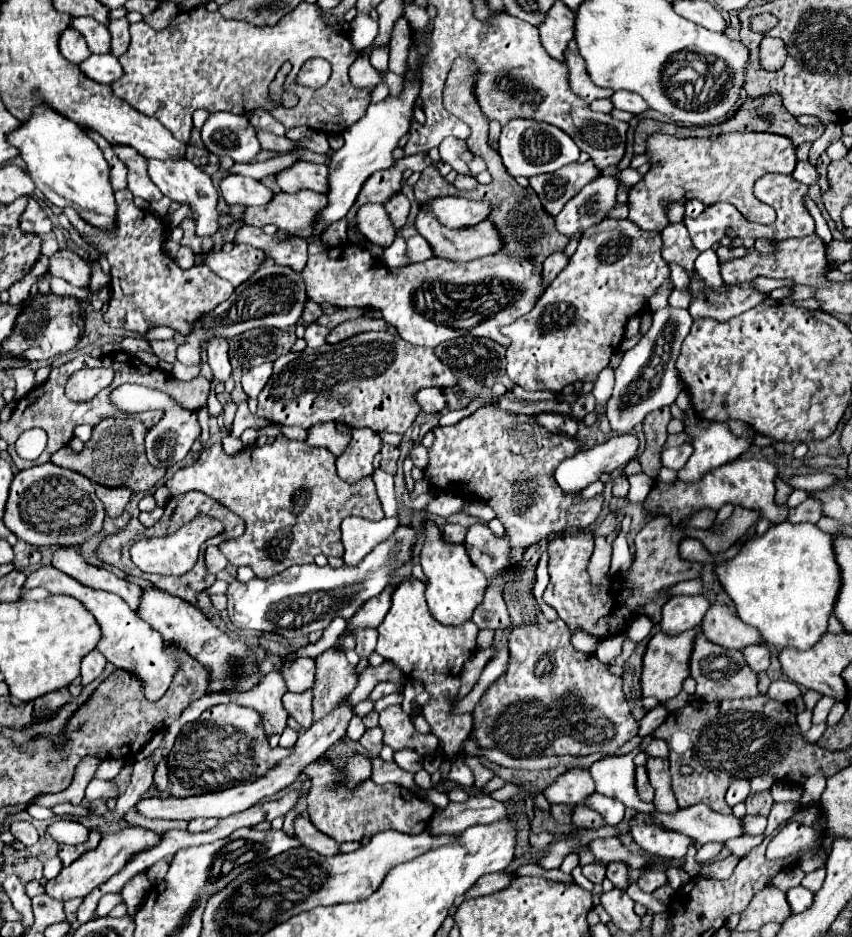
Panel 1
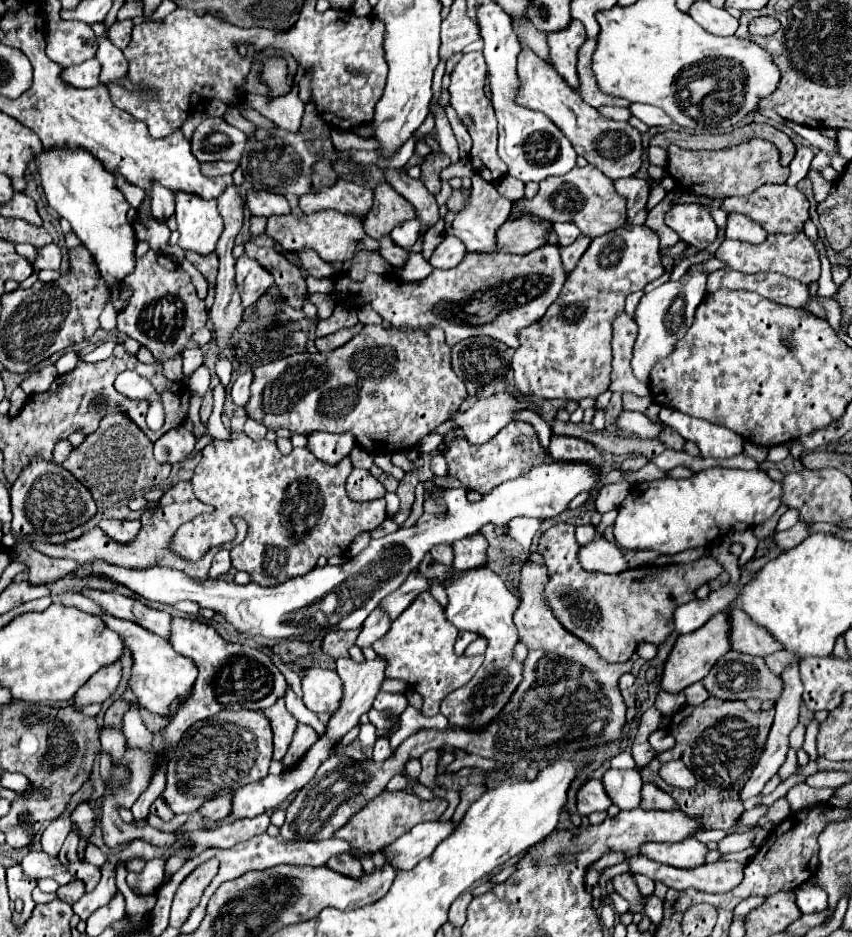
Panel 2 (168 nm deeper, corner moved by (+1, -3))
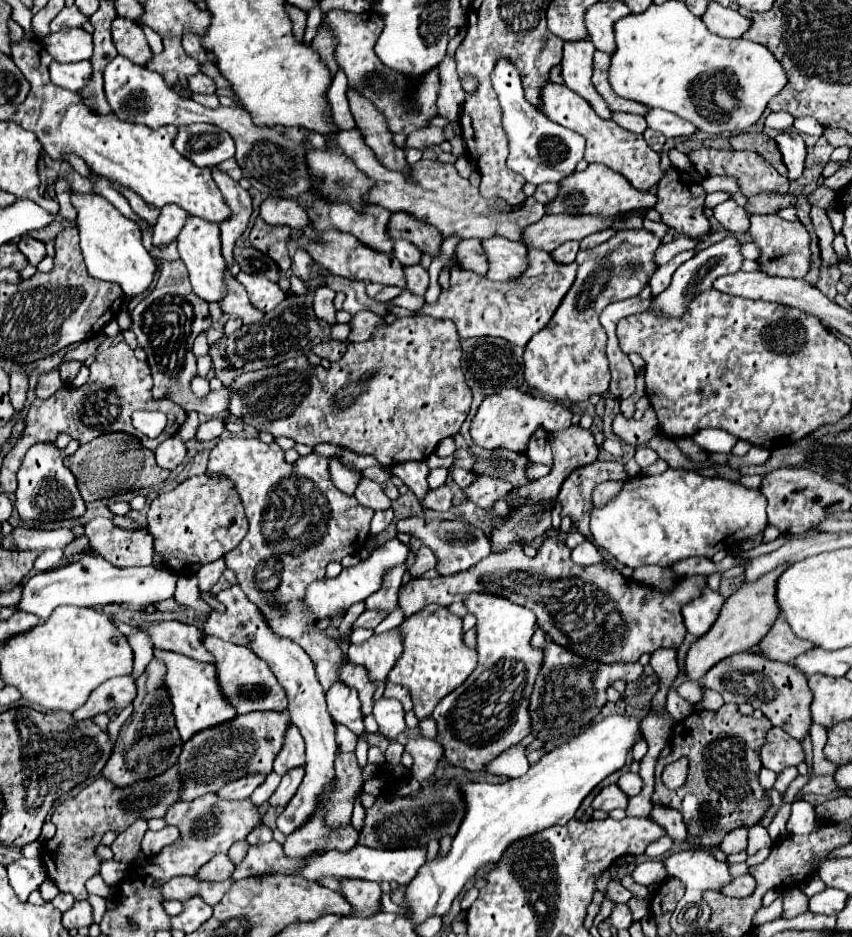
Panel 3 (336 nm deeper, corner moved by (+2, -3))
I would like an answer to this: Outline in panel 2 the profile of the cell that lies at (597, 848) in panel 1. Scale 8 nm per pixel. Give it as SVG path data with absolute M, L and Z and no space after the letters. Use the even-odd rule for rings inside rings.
M647 856L629 858L631 872L649 876L651 880L659 880L675 890L695 888L699 892L709 894L723 894L729 892L733 886L739 886L743 880L743 864L739 862L717 862L717 864L703 864L699 868L681 870L681 868L665 868L649 860Z

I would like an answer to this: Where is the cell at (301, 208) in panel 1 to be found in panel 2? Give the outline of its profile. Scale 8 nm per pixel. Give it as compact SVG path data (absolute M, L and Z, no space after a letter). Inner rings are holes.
M315 212L311 216L307 216L307 214L303 214L303 216L295 216L295 214L271 216L269 222L267 222L267 236L277 240L281 244L281 248L289 250L289 252L315 250L319 254L319 258L325 260L325 262L349 262L349 260L353 260L353 256L359 250L363 250L363 252L379 252L379 242L371 240L363 232L363 224L359 224L359 220L355 220L355 216L343 216L341 212Z

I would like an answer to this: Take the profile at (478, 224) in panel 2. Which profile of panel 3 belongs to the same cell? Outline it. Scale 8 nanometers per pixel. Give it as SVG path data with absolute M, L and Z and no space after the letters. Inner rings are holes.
M492 236L490 240L482 240L482 248L488 258L486 278L514 280L526 270L528 248L524 248L524 244L514 244L502 236Z

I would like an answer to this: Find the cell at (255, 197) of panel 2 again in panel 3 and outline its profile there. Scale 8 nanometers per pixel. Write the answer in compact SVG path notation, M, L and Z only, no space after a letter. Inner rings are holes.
M266 198L260 204L260 218L268 224L286 224L290 228L304 228L308 224L308 214L304 208L286 198Z

